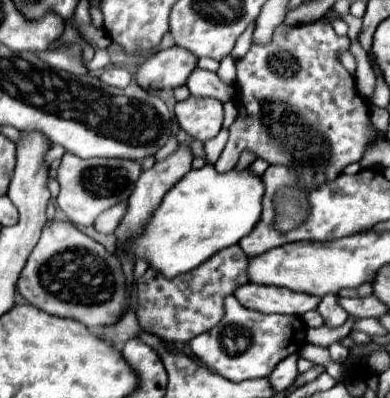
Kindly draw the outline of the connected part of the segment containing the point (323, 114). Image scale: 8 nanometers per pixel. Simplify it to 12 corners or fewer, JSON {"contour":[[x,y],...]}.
{"contour":[[324,19],[276,29],[236,63],[242,151],[308,189],[360,161],[364,101]]}

